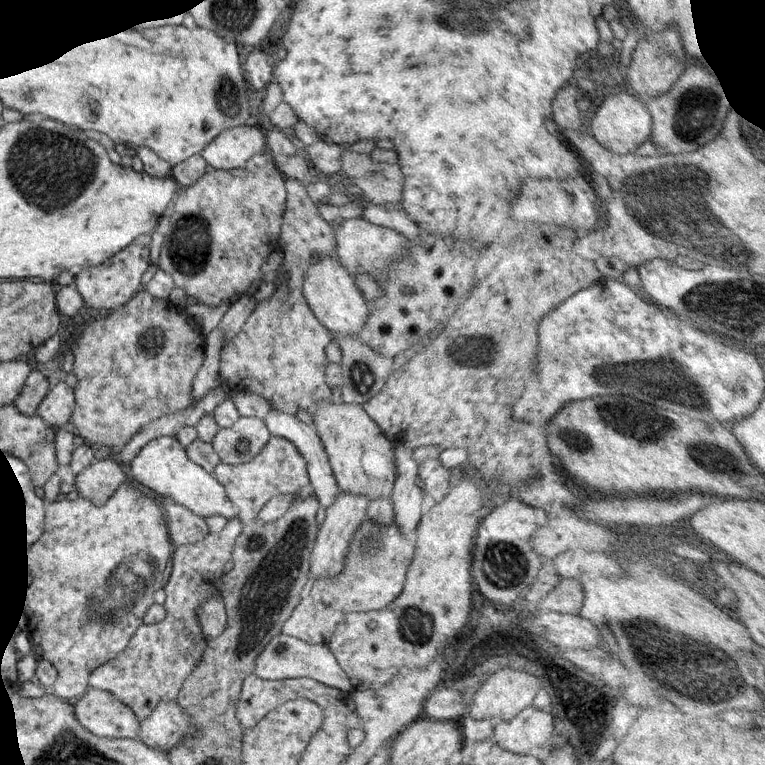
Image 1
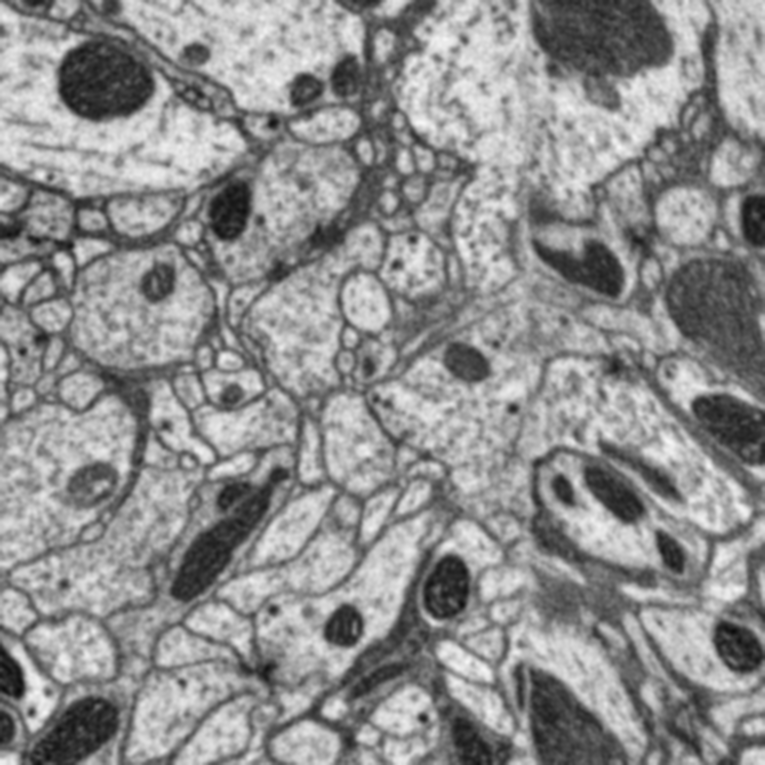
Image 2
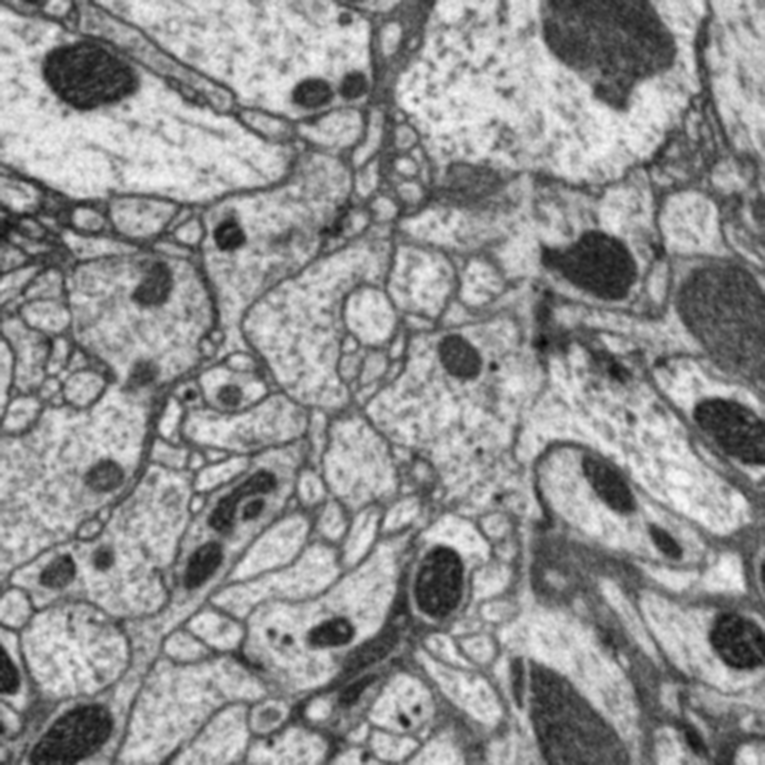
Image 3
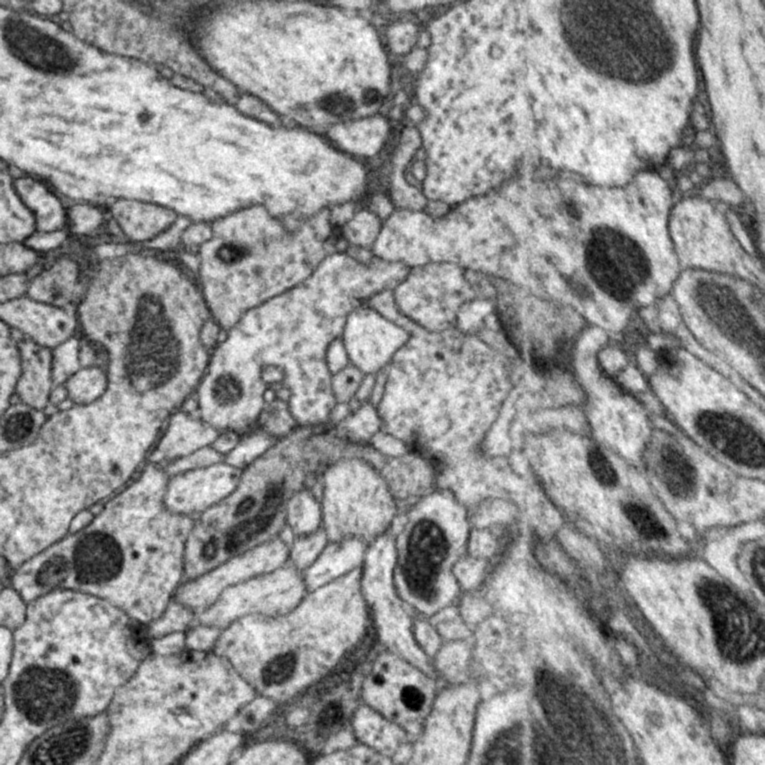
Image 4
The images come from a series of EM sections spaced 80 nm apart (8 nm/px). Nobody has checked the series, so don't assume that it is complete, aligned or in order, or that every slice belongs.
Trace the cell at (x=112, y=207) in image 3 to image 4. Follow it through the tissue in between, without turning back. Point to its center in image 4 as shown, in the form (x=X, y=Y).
(x=140, y=221)

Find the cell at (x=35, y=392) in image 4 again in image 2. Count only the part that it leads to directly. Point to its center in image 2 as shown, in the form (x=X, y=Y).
(x=25, y=344)

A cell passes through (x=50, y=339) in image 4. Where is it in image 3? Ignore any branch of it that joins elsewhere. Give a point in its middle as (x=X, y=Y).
(x=52, y=317)

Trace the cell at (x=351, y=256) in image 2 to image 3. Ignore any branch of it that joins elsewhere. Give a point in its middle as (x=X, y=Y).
(x=296, y=329)

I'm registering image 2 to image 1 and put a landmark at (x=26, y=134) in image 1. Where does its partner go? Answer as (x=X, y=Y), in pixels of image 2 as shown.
(x=98, y=44)

